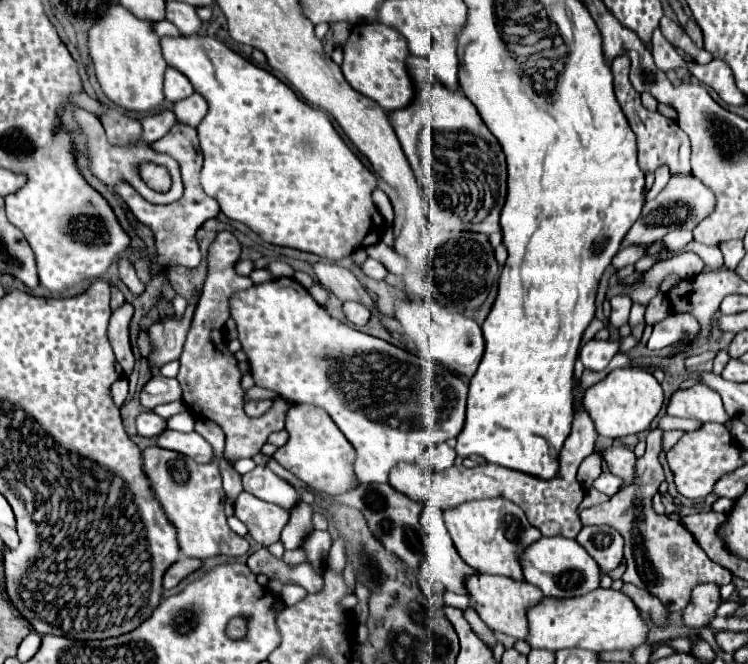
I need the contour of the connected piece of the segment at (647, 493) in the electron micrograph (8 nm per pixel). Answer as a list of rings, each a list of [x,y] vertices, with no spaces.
[[[654,428],[648,432],[646,452],[636,462],[636,480],[628,488],[614,494],[608,502],[584,510],[580,514],[580,520],[584,526],[608,524],[616,528],[624,536],[624,582],[632,582],[638,588],[644,588],[650,594],[658,596],[670,612],[682,612],[690,602],[694,586],[704,582],[730,584],[732,574],[724,566],[718,566],[716,562],[706,558],[706,552],[698,546],[698,542],[694,542],[694,536],[680,522],[652,510],[650,498],[664,482],[664,470],[658,460],[662,452],[662,434],[662,428]]]

